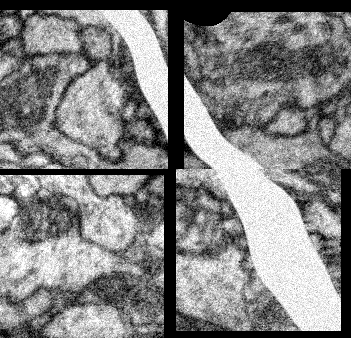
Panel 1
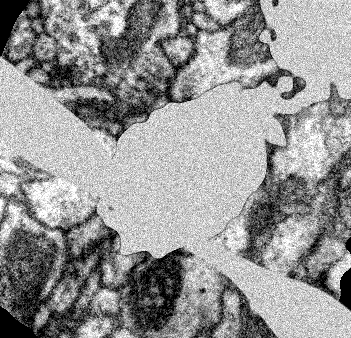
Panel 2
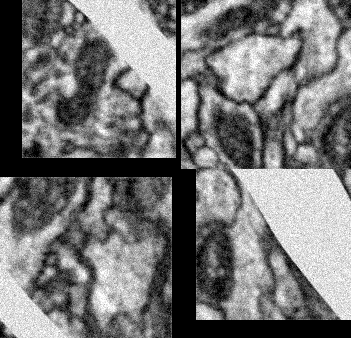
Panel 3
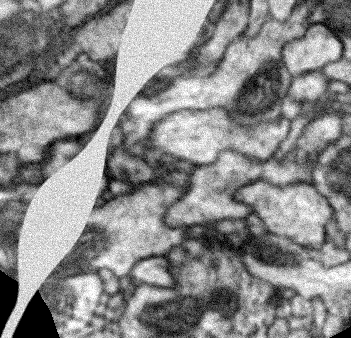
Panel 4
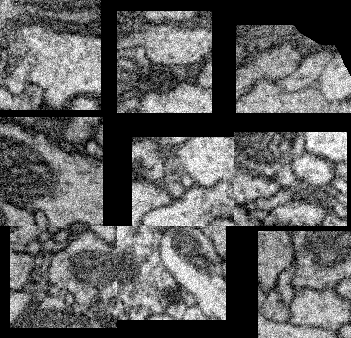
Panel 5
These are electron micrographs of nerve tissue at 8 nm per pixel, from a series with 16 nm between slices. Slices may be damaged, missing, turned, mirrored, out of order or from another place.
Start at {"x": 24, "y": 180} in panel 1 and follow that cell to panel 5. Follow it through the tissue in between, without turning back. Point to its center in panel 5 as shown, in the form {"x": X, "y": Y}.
{"x": 286, "y": 177}

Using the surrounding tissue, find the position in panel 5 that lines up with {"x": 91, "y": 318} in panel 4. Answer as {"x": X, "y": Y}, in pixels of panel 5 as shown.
{"x": 34, "y": 240}

